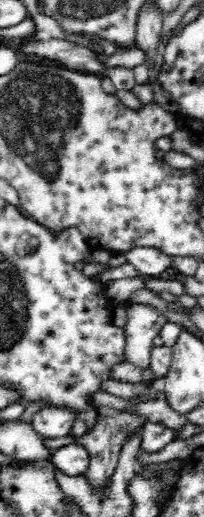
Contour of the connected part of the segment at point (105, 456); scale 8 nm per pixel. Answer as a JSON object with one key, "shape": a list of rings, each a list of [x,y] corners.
{"shape":[[[100,409],[98,416],[96,417],[94,426],[90,431],[83,436],[73,436],[72,434],[66,435],[65,437],[41,437],[41,443],[50,452],[55,452],[61,447],[71,444],[73,442],[84,445],[89,451],[90,462],[87,471],[84,473],[85,478],[89,478],[93,482],[93,486],[102,486],[109,478],[110,475],[115,471],[116,465],[120,461],[120,456],[127,441],[137,435],[139,431],[142,431],[142,427],[148,419],[145,416],[141,416],[137,411],[133,409]]]}

